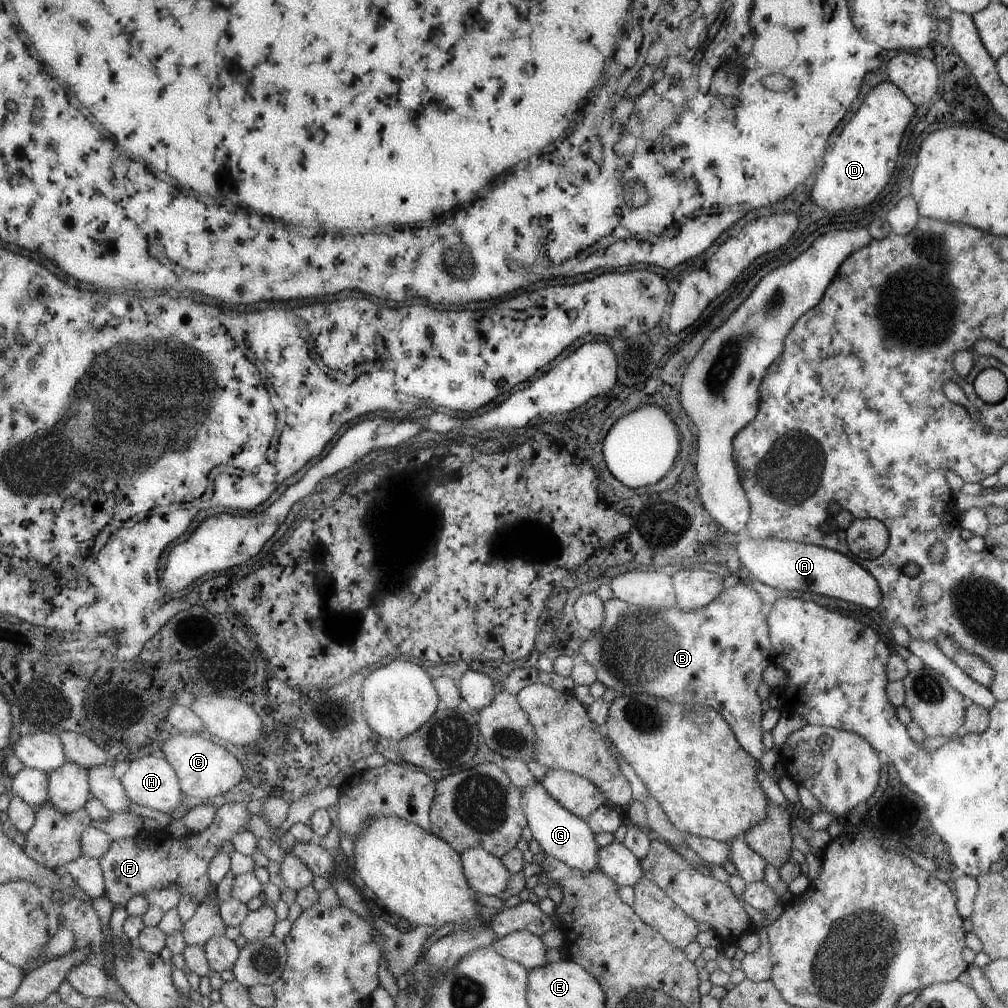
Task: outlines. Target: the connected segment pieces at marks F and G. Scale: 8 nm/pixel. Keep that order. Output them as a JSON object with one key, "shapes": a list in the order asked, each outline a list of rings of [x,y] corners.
{"shapes":[[[[243,802],[224,803],[216,809],[212,823],[196,835],[188,833],[181,838],[171,838],[166,830],[158,829],[140,836],[112,840],[109,848],[98,855],[104,880],[104,896],[115,906],[124,906],[135,894],[171,884],[180,894],[191,896],[195,902],[203,902],[213,888],[207,877],[207,864],[225,840],[230,841],[233,834],[245,831],[249,816]]],[[[535,782],[535,784],[519,790],[519,792],[523,796],[523,808],[521,810],[523,810],[523,816],[527,820],[526,825],[544,854],[560,860],[569,868],[584,873],[598,870],[597,850],[600,847],[595,843],[594,833],[589,830],[584,819],[565,810],[556,800],[553,800],[540,782]]]]}

